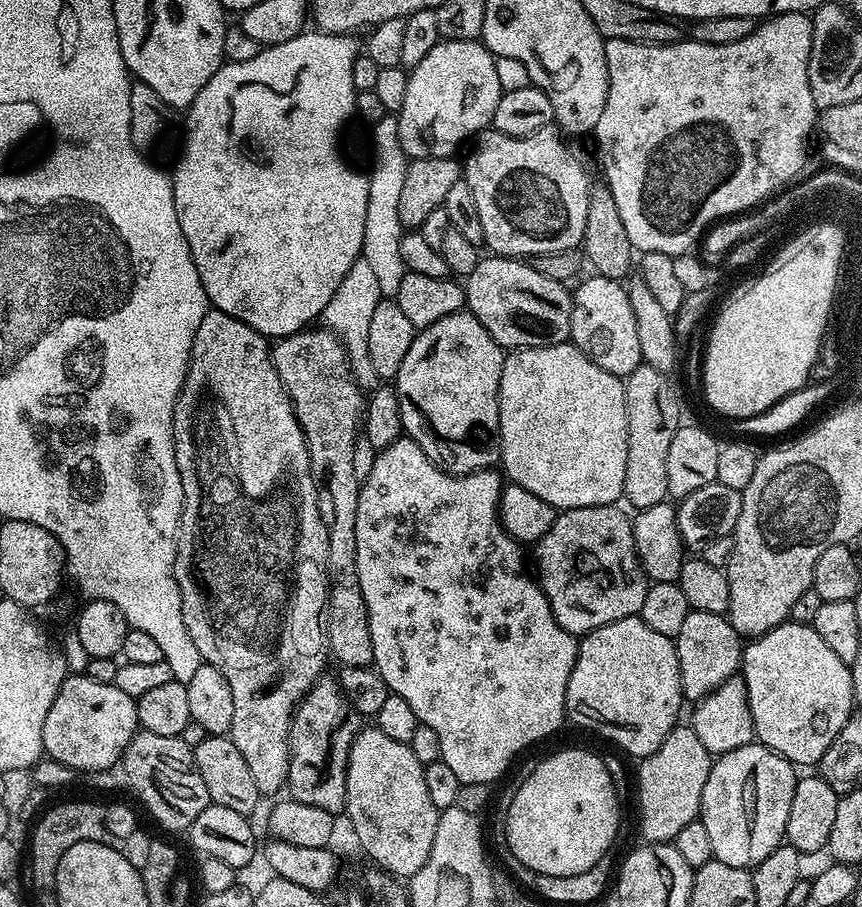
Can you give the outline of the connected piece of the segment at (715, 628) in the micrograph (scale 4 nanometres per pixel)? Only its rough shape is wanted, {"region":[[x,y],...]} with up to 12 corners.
{"region":[[690,610],[674,639],[685,701],[741,671],[727,615]]}

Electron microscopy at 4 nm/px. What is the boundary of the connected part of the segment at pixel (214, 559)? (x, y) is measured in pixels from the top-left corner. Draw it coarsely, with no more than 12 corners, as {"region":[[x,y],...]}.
{"region":[[202,318],[174,574],[261,797],[330,660],[329,525],[270,344]]}

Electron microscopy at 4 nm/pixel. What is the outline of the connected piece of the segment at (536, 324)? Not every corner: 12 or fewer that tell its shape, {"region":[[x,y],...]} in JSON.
{"region":[[485,255],[464,303],[505,350],[570,340],[572,292]]}

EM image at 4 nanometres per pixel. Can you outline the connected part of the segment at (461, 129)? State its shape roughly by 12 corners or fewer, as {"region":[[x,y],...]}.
{"region":[[441,39],[408,72],[401,133],[452,156],[502,95],[480,40]]}

